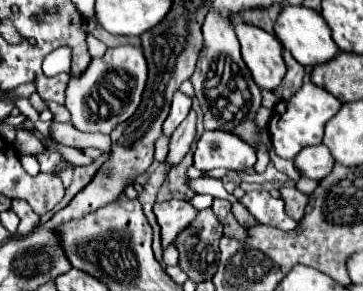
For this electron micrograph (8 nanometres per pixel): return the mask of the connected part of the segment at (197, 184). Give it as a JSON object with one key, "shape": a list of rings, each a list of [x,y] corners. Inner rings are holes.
{"shape":[[[190,178],[188,186],[194,194],[210,194],[210,196],[220,196],[220,198],[228,198],[230,202],[234,202],[236,198],[232,194],[228,194],[222,186],[222,182],[218,178]]]}

